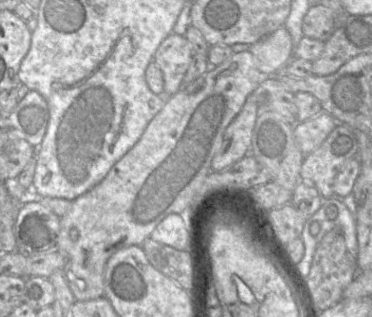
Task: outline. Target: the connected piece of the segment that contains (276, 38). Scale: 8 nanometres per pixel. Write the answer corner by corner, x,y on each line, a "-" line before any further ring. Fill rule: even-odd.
283,25
251,44
248,51
253,54
259,71
266,76
273,76
292,57
292,47
292,37
285,25

